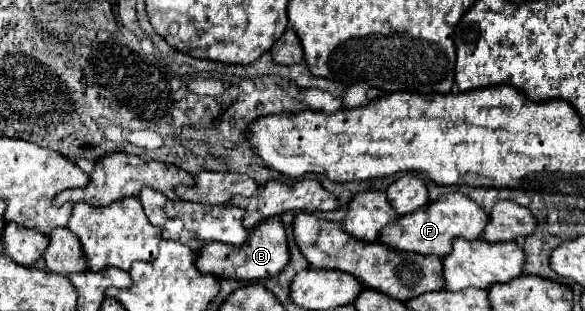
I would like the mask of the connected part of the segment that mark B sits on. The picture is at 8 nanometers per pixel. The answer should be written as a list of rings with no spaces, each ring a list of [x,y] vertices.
[[[273,217],[273,219],[265,219],[265,221],[257,223],[249,231],[249,239],[239,247],[231,247],[227,243],[215,243],[215,241],[205,243],[205,247],[199,249],[195,261],[197,261],[195,265],[201,273],[209,273],[209,275],[215,275],[221,279],[251,281],[251,279],[273,277],[273,275],[281,273],[289,261],[289,247],[287,247],[287,237],[285,237],[281,219]]]

